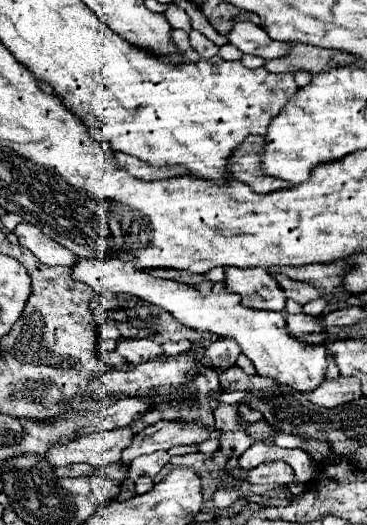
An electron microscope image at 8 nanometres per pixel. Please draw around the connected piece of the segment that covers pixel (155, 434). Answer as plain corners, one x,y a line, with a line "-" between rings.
158,421
142,429
132,445
122,453
122,461
132,461
140,455
154,453
154,451
168,451
176,445
198,445
210,437
210,431
204,423
182,423
182,421

